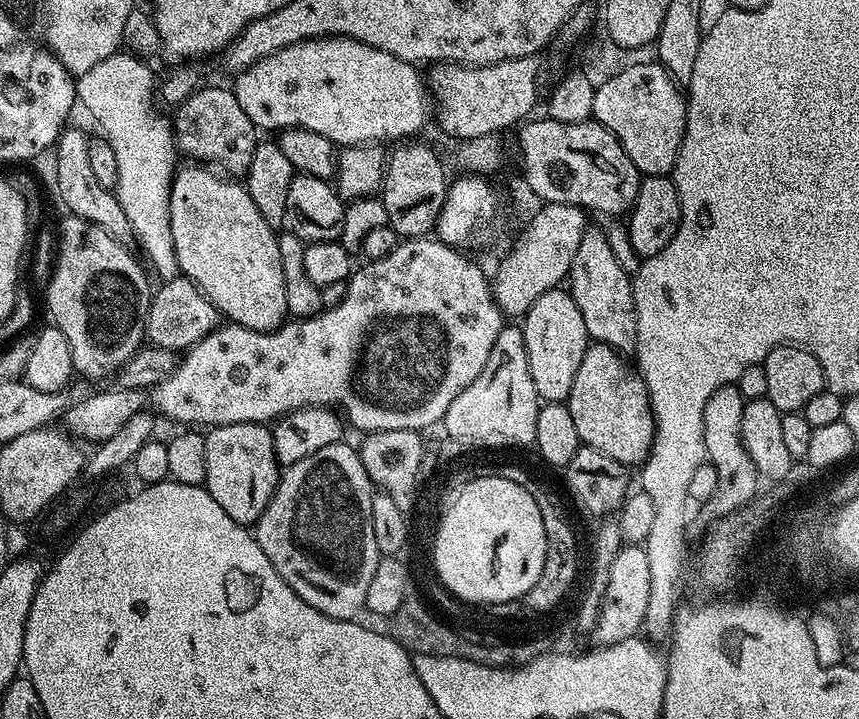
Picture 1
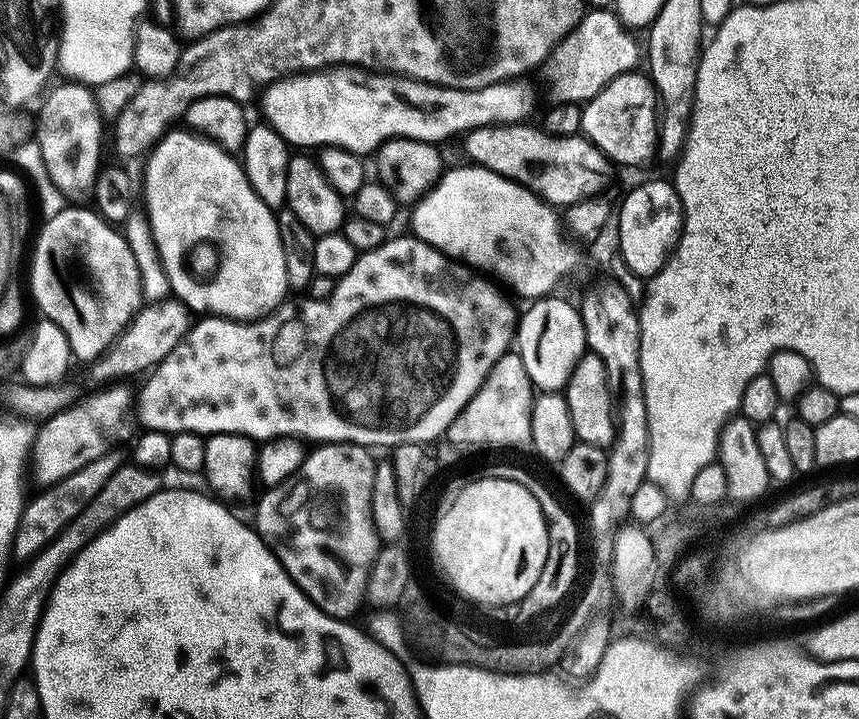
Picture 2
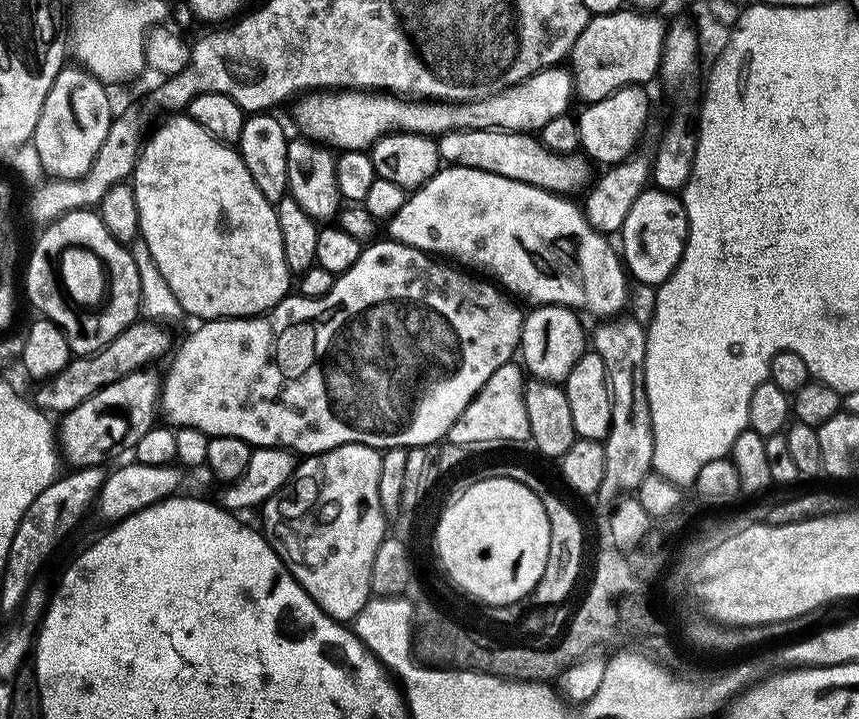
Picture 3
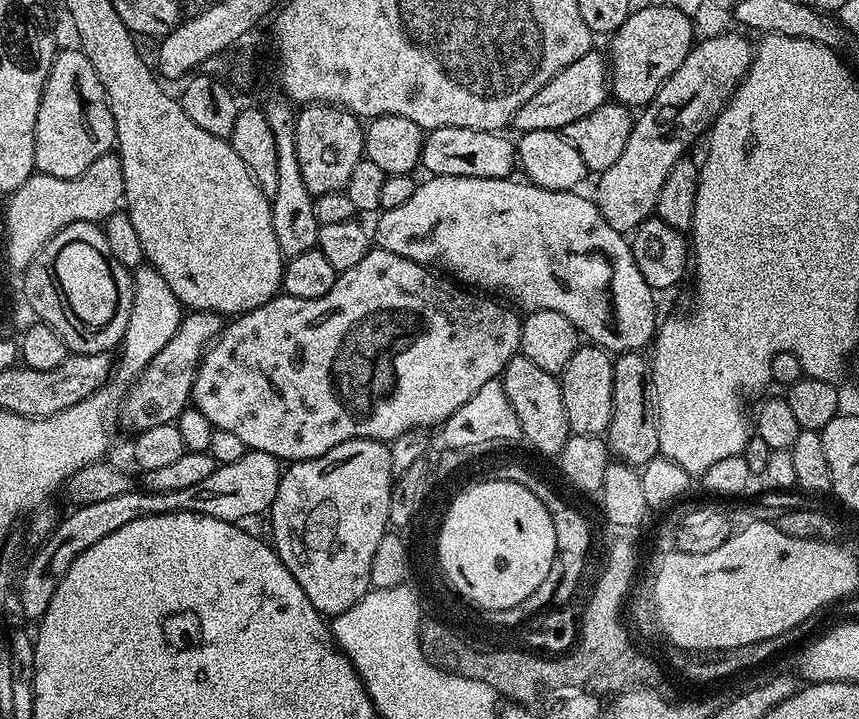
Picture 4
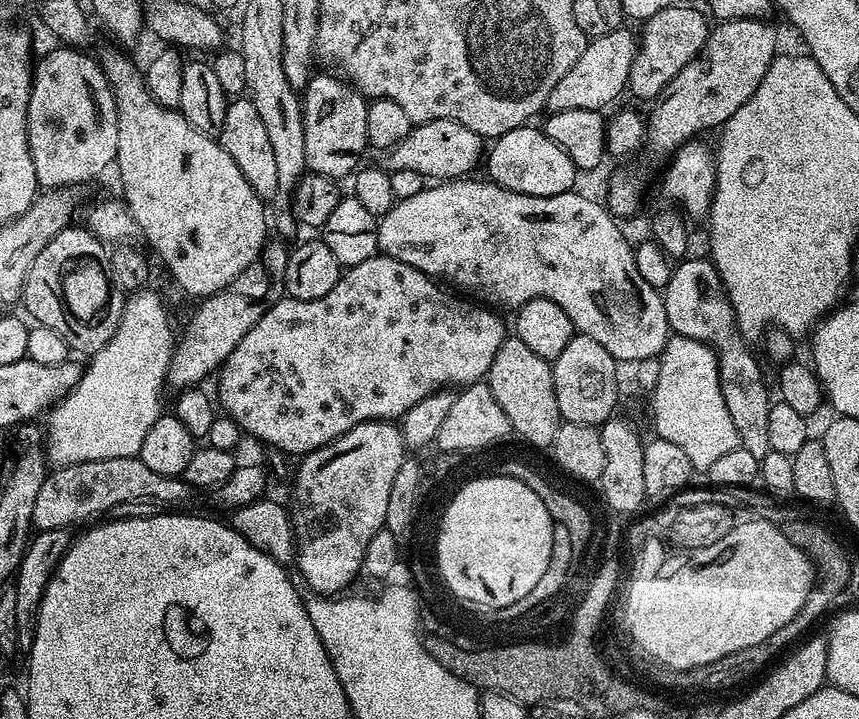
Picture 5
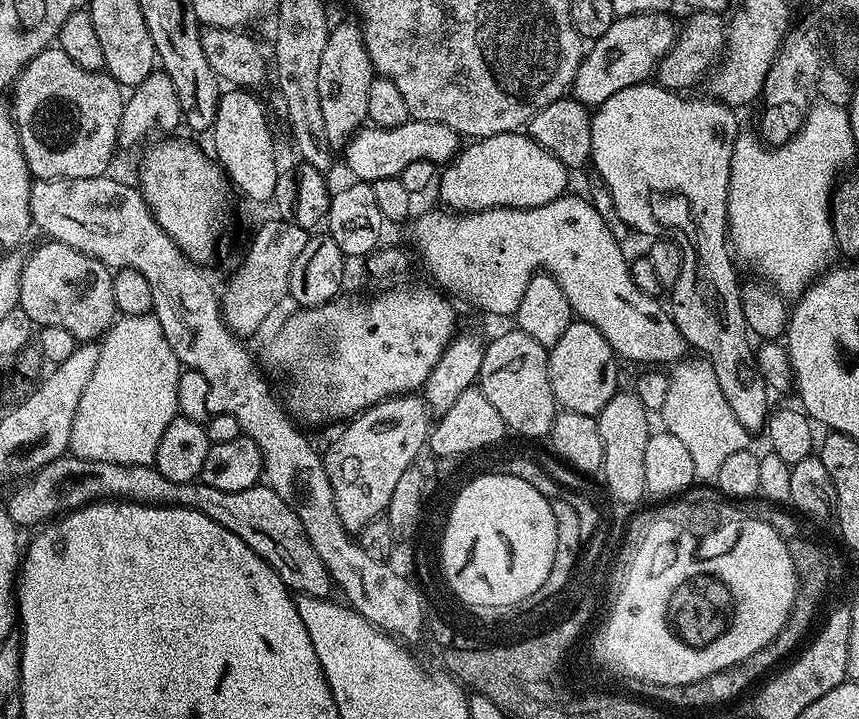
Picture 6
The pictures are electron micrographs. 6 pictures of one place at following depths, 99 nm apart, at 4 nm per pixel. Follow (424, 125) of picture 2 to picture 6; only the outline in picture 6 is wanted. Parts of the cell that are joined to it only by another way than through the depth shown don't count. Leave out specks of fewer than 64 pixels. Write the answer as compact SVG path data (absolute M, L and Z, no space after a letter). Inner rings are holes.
M647 12L616 19L610 30L591 41L585 51L570 89L571 95L585 106L599 106L610 94L618 94L618 90L626 90L626 86L645 83L676 41L678 24L670 17L668 12Z

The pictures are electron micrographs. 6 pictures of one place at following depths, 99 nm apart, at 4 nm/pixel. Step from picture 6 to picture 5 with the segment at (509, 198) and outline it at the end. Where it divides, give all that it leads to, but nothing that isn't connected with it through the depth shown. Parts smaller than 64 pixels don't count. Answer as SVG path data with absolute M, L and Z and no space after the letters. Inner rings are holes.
M532 127L515 128L491 141L486 152L487 179L506 190L531 196L553 196L573 191L578 176L574 162L558 142L551 140L539 127Z

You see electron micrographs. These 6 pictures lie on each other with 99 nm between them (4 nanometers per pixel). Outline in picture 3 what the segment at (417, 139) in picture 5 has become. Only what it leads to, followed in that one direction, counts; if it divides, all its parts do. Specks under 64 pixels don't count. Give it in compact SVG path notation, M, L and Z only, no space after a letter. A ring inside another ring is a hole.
M455 128L453 132L443 133L435 143L441 161L445 165L486 170L502 178L514 178L518 182L544 188L547 192L571 193L571 172L576 168L577 157L572 154L551 152L540 143L539 139L529 133L502 132L498 128L486 130Z

